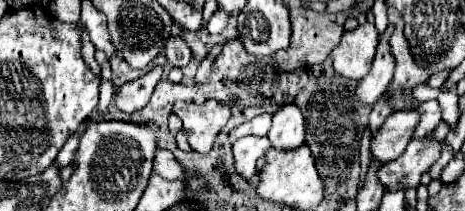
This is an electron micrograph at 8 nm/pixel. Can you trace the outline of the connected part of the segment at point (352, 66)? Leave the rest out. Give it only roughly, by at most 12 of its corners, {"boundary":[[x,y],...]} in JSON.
{"boundary":[[373,23],[345,31],[331,51],[335,71],[355,81],[371,69]]}

